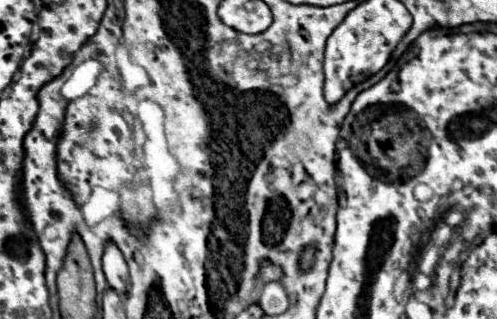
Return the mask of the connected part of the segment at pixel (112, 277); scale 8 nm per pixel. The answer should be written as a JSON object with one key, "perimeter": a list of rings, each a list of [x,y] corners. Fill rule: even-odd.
{"perimeter":[[[109,241],[103,251],[103,273],[107,277],[107,283],[121,295],[125,297],[129,289],[129,273],[127,273],[127,263],[119,247]]]}

